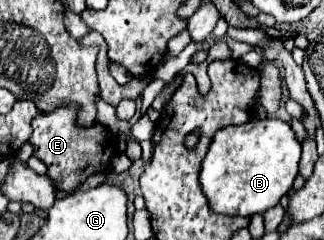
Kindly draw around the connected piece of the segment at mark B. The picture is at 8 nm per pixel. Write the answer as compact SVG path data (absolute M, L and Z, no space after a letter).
M267 117L267 119L251 119L245 125L229 125L217 131L211 141L207 157L203 159L201 187L215 213L251 217L255 213L265 213L267 209L275 207L279 199L293 187L293 181L299 173L297 169L299 159L301 159L301 143L297 141L291 125L281 119Z

